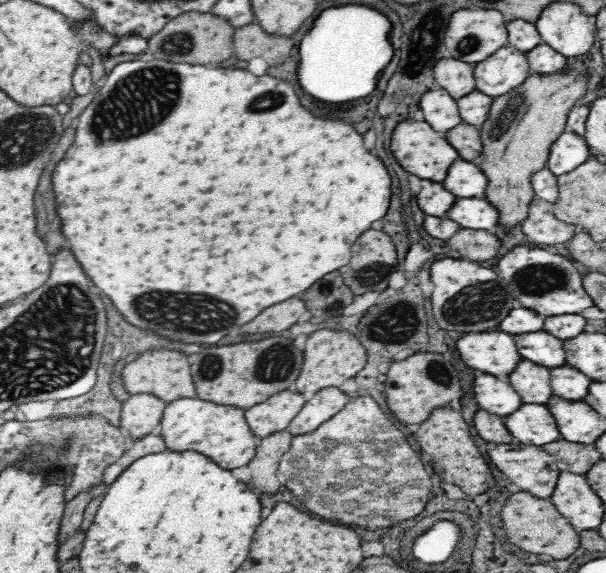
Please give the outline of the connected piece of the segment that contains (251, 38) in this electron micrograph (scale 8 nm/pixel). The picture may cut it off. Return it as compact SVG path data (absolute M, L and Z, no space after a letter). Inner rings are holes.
M256 22L237 28L233 36L234 56L239 60L250 61L263 58L270 67L278 66L290 56L292 40L290 37L270 37Z

